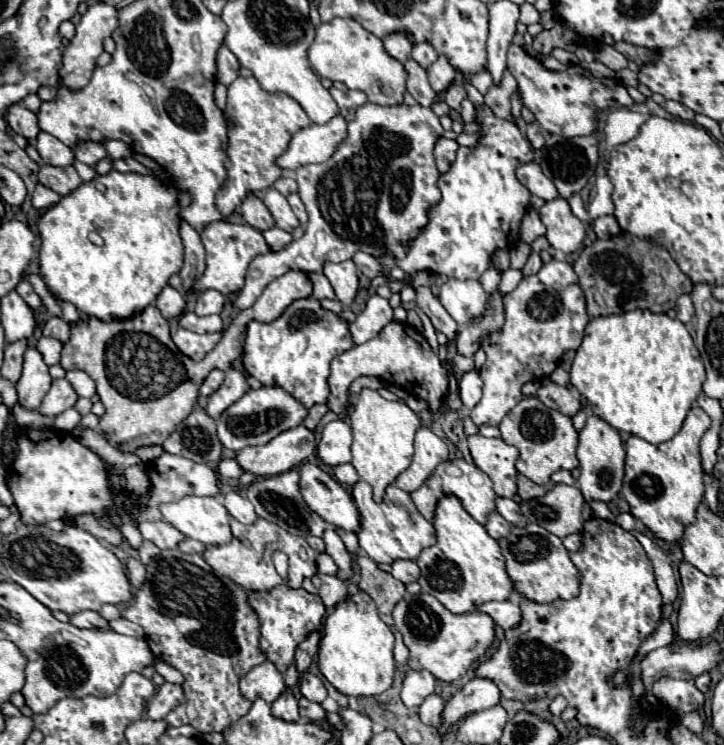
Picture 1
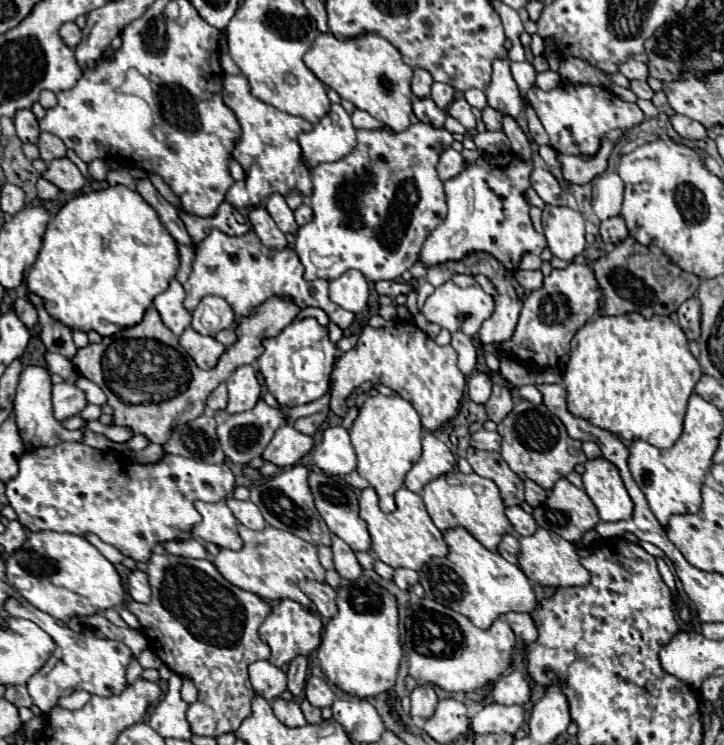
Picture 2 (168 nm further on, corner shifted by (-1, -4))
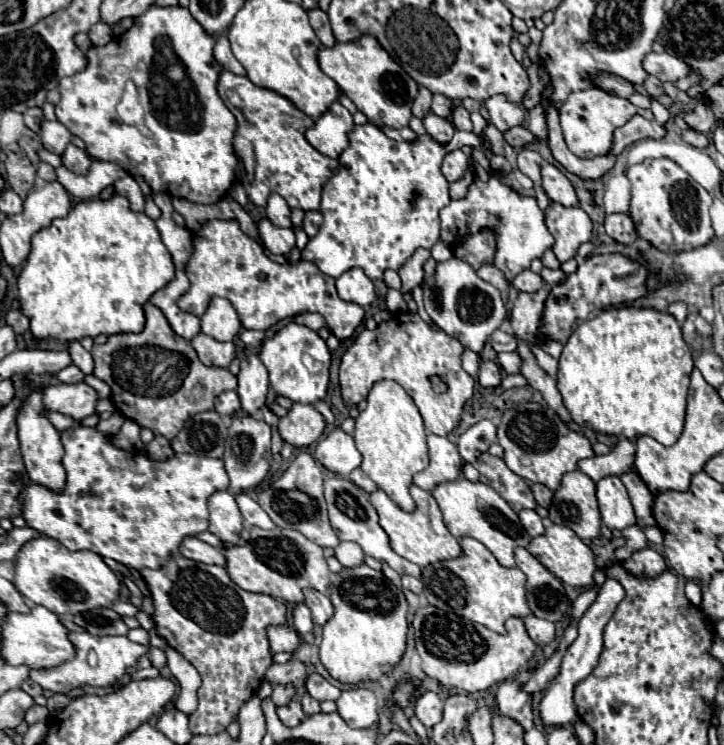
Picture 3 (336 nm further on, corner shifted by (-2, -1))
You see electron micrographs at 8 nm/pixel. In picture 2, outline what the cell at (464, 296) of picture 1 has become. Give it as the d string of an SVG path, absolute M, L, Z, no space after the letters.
M450 280L442 286L438 286L424 302L422 306L422 314L428 322L434 322L450 332L462 330L466 336L474 338L476 332L480 330L480 324L492 314L494 308L494 298L490 294L486 294L482 288L478 286L470 286L470 288L458 288L454 286Z

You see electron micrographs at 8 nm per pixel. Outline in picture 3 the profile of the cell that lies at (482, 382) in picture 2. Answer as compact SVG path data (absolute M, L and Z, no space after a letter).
M481 361L479 369L479 383L483 387L497 387L501 383L501 367L493 361Z

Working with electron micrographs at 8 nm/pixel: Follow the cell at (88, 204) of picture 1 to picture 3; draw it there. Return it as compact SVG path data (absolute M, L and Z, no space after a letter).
M113 195L109 201L87 199L77 203L65 219L55 219L31 241L31 253L17 279L17 297L21 313L31 321L35 339L57 339L61 343L97 337L99 333L139 333L145 327L143 305L149 297L173 279L175 267L171 253L163 245L159 231L145 213L133 213L129 201Z

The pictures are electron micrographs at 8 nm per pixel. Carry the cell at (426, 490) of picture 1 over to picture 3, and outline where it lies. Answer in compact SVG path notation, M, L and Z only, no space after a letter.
M457 479L451 483L441 483L433 489L433 497L439 503L439 509L443 513L445 527L451 531L451 535L459 537L473 537L481 541L503 567L515 567L515 549L527 547L531 537L523 529L517 513L507 505L507 501L489 485L485 483L471 483L467 479Z

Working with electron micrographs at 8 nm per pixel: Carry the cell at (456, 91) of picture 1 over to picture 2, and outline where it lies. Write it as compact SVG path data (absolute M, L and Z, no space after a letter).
M458 96L450 106L448 106L448 114L454 116L464 128L474 130L476 128L476 118L472 114L472 106L466 102L466 98Z

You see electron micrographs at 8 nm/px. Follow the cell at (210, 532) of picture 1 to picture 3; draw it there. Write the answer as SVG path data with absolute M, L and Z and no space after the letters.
M229 491L213 493L209 497L209 513L209 531L227 545L235 545L243 529L243 517L235 503L235 497Z

